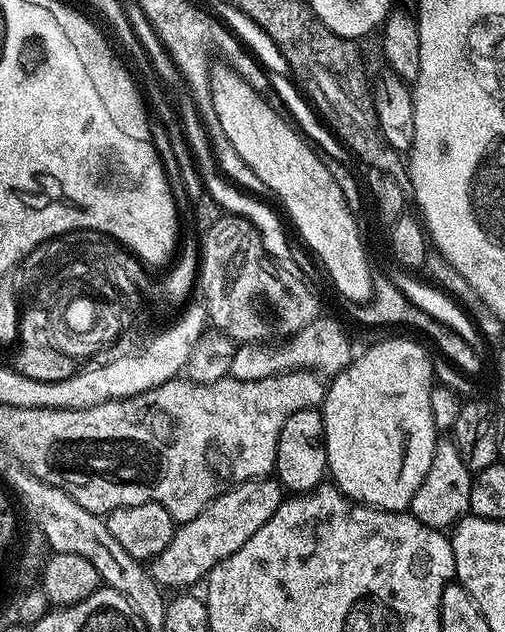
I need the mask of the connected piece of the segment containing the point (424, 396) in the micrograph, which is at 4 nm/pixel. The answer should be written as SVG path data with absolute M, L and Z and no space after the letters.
M380 340L361 356L359 353L331 380L322 405L327 475L331 483L349 500L367 508L380 508L384 512L409 511L418 486L422 486L422 478L426 478L426 470L430 470L438 443L434 414L430 414L430 394L434 387L430 352L412 340Z

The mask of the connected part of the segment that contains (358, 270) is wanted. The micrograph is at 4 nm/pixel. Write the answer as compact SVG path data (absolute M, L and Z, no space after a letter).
M221 71L211 75L210 89L214 110L231 145L260 176L267 191L276 195L281 206L292 215L293 226L300 231L309 250L324 263L333 286L356 304L364 299L371 301L372 268L364 264L368 252L358 234L357 217L350 214L347 202L341 199L340 190L333 183L330 170L324 167L323 159L316 160L317 153L308 152L309 145L300 144L301 137L292 136L291 130L284 128L283 122L276 120L266 105L260 104L261 93L255 92L235 72Z

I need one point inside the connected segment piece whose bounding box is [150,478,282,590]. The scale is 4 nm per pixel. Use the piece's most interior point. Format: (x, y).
(229, 521)

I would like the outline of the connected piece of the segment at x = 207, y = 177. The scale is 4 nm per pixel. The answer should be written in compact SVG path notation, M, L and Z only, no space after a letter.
M187 111L187 119L182 123L182 128L188 131L188 140L192 143L192 152L196 155L196 164L200 167L200 176L204 179L204 188L212 195L211 203L213 205L221 204L225 213L234 216L245 216L257 230L260 231L260 237L264 243L267 252L276 259L276 263L281 268L296 272L298 266L296 260L292 257L292 248L288 245L288 236L284 233L284 228L280 225L280 220L263 204L263 199L257 198L255 195L249 194L247 191L241 190L227 179L216 164L215 154L212 152L212 144L208 138L208 132L195 111Z

